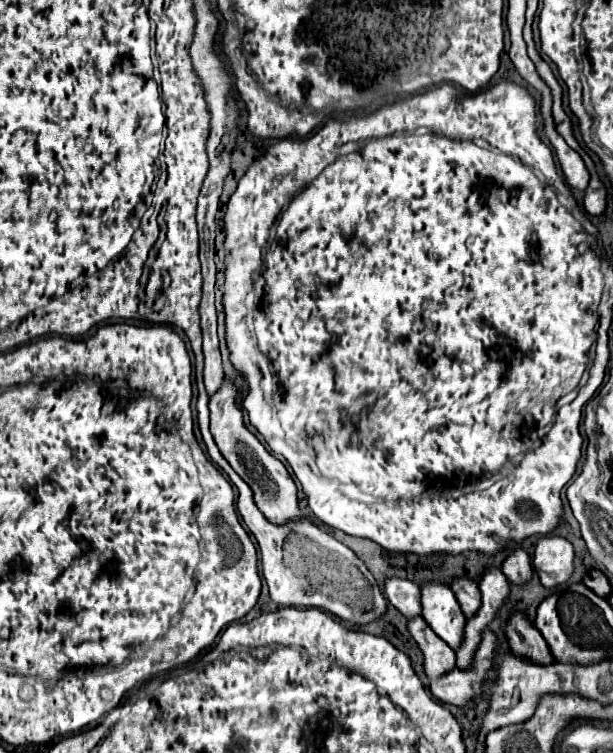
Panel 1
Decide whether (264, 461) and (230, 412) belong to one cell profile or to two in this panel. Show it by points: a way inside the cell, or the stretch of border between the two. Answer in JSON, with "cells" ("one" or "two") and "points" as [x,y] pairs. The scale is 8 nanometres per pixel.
{"cells":"one","points":[[253,444]]}

